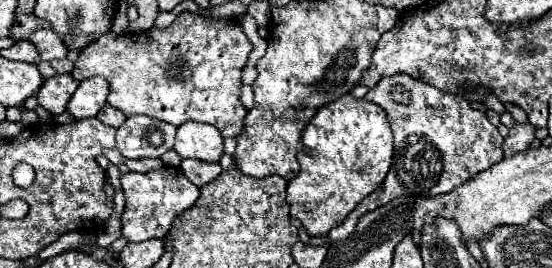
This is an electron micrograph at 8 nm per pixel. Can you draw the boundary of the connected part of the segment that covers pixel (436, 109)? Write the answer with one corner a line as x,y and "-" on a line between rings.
402,73
384,77
366,93
364,99
380,105
388,115
394,133
394,161
384,183
372,191
372,195
368,195
368,199
364,199
356,211
352,211
352,215
348,215
340,227
328,233
328,241
346,239
354,231
360,215
374,211
396,197
436,197
450,193
464,181
502,161
502,135
488,121
486,113
472,109
470,103
460,95
440,91

